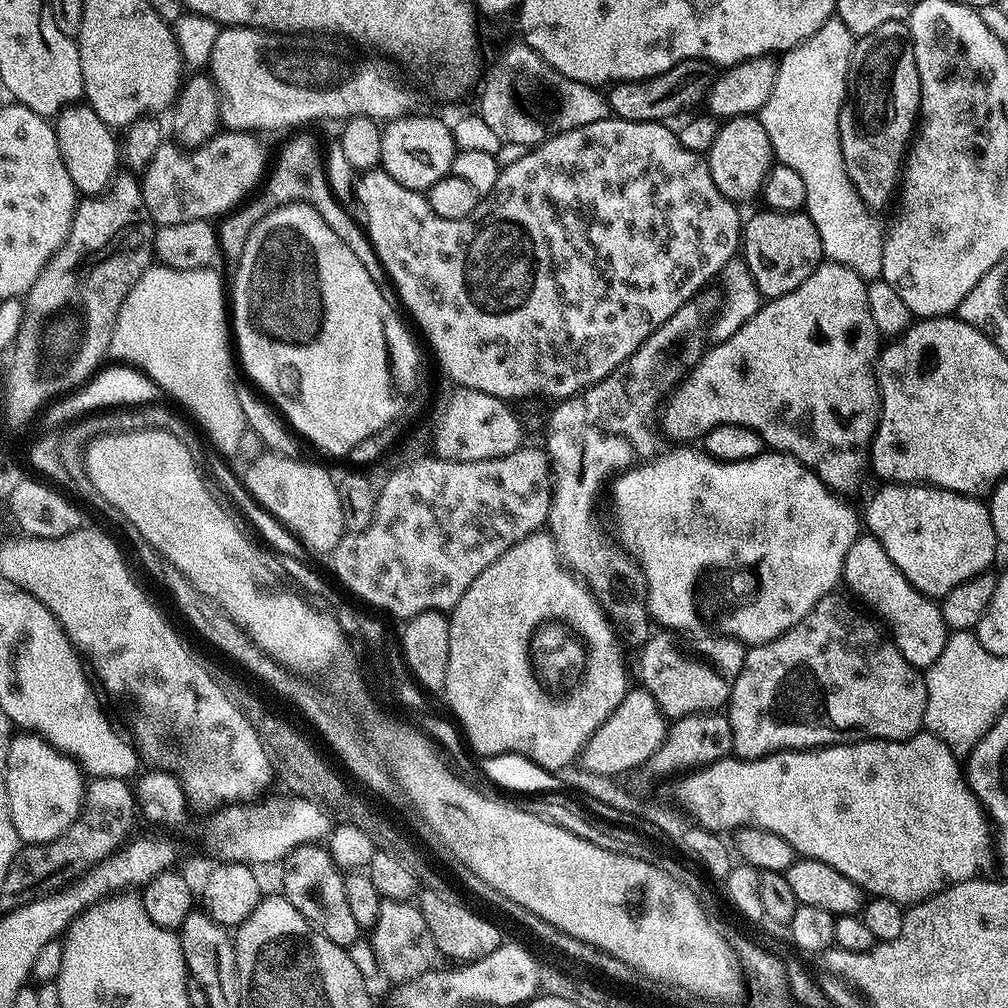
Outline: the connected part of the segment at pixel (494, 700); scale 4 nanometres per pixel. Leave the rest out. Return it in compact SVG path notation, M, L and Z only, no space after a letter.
M541 530L532 536L527 536L522 542L510 546L510 550L506 550L506 554L498 558L498 562L490 562L490 566L486 566L486 570L482 570L482 574L474 578L470 590L462 594L456 607L451 609L448 625L450 626L450 663L446 666L446 682L442 696L443 699L448 699L448 708L456 715L455 723L462 729L464 736L468 735L473 750L480 752L481 757L517 752L532 759L546 771L559 773L560 768L566 767L571 760L573 763L579 757L584 751L586 742L594 734L594 730L598 730L598 726L602 726L602 722L606 722L606 718L614 714L618 702L622 702L622 698L629 690L628 672L624 669L624 656L620 653L622 644L616 629L612 627L612 621L604 615L600 603L595 600L591 592L564 567L559 554L556 553L552 537L547 531Z

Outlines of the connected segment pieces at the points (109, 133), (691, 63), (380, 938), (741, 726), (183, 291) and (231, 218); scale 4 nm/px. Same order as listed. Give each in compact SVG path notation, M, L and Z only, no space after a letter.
M84 102L69 104L56 113L54 127L62 162L66 162L66 174L70 174L70 182L74 182L77 193L99 194L105 191L118 171L118 140L112 137L115 136L113 129Z
M683 60L670 70L649 80L625 80L617 82L607 89L606 95L612 115L617 120L630 122L671 121L671 116L692 108L695 104L705 103L708 91L712 89L714 79L713 65L707 60Z
M381 899L378 922L370 929L370 943L383 979L391 982L416 980L424 972L433 971L434 949L430 926L426 926L426 918L422 918L415 903Z
M836 595L824 596L810 610L810 614L806 614L806 618L802 618L802 622L798 622L778 638L774 638L765 644L749 647L745 651L744 665L734 682L732 696L728 699L726 705L726 715L732 731L732 752L739 759L760 760L764 756L769 756L775 752L827 748L833 744L851 744L858 740L908 740L924 728L928 695L926 694L926 682L921 669L910 666L910 662L906 662L906 658L902 658L896 641L892 639L891 635L886 634L885 629L871 615L868 615L869 617L863 616L859 612L861 609L851 599L848 599L849 601L843 600L842 597Z
M215 267L198 270L147 268L118 310L108 356L113 361L140 369L165 393L169 392L178 403L185 404L200 419L205 434L216 443L216 452L231 458L238 453L238 441L246 425L236 393L238 381L232 377L234 352L230 347L230 320L226 315L226 284L220 281L216 271Z
M300 134L289 135L292 137L281 146L280 153L276 156L276 165L273 168L271 165L270 171L267 173L266 183L263 185L264 193L262 193L262 188L255 199L251 202L241 203L239 207L227 213L219 221L216 237L220 243L219 255L222 257L222 264L224 260L228 270L234 270L238 266L238 262L242 262L242 250L246 250L246 238L250 238L250 230L254 230L254 226L258 226L258 222L265 214L273 212L276 208L281 208L283 204L293 202L309 204L314 206L314 210L318 210L318 214L322 214L326 226L330 226L330 230L334 230L334 234L338 234L338 238L342 238L342 242L346 242L346 246L350 246L350 251L358 257L358 262L362 262L362 266L366 266L366 274L370 274L370 278L374 278L374 286L378 286L382 298L395 301L397 299L396 286L388 277L388 272L378 258L367 231L362 227L361 221L359 219L356 221L348 213L349 209L341 204L330 190L326 156L322 148L320 152L319 142L312 136L296 135Z

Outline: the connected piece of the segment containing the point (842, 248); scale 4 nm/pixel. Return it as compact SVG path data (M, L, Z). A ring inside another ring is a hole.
M833 18L810 34L810 38L788 49L779 57L774 90L760 107L758 119L762 122L762 130L766 130L766 138L770 138L772 143L773 157L779 163L790 166L790 170L798 170L798 174L802 174L802 183L806 185L804 208L814 226L818 226L818 238L822 238L825 257L831 263L854 270L854 274L861 276L865 282L871 282L882 277L885 229L882 224L880 228L876 221L877 213L860 197L848 176L838 130L838 118L848 92L848 60L852 56L853 43L852 31L840 19Z

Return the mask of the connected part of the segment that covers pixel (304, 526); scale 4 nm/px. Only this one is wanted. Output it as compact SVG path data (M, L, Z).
M265 451L247 465L242 481L250 495L279 520L296 537L309 553L327 557L346 535L342 518L342 502L337 481L320 464L307 464L296 456L277 456Z

